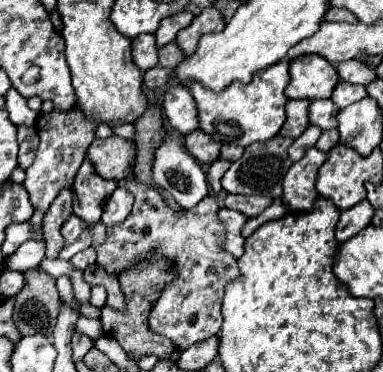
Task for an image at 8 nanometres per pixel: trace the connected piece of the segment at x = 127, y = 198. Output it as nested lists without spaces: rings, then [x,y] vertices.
[[[118,187],[118,189],[110,195],[110,199],[106,201],[104,213],[102,213],[102,219],[100,219],[100,221],[102,221],[106,227],[120,225],[120,223],[128,217],[128,213],[130,213],[130,209],[132,209],[132,201],[134,201],[134,197],[132,197],[128,191],[124,191],[124,187]]]

